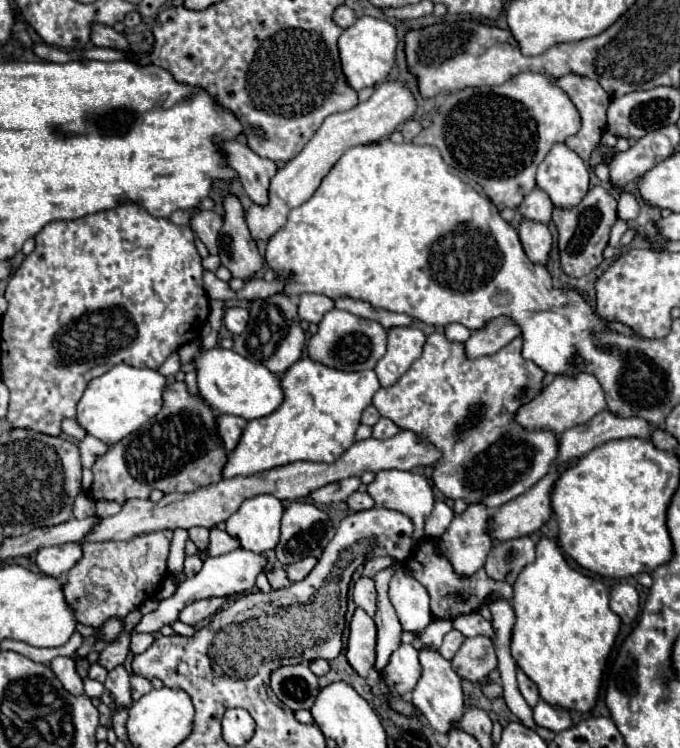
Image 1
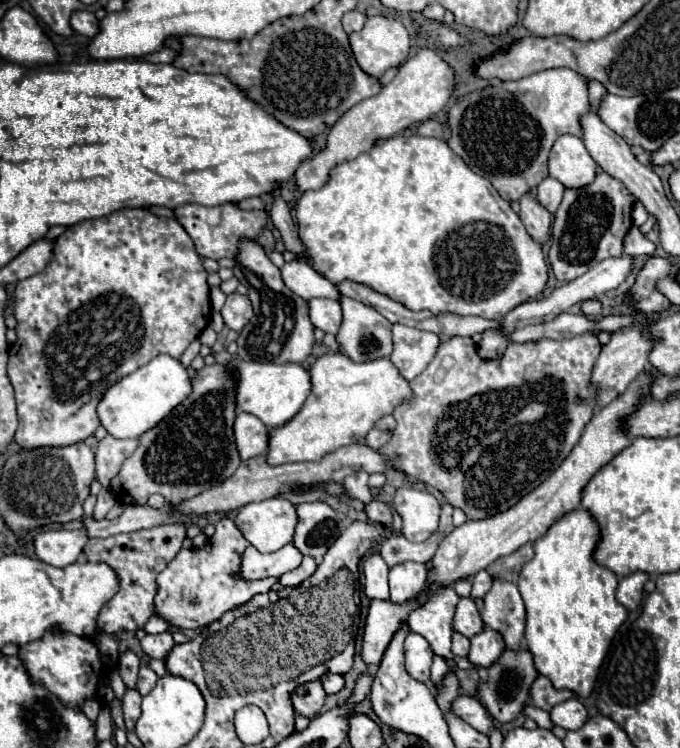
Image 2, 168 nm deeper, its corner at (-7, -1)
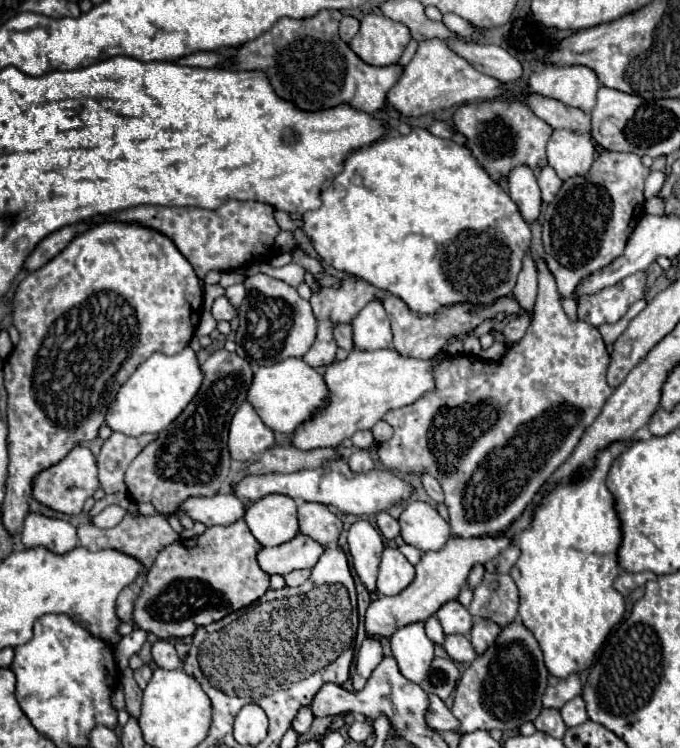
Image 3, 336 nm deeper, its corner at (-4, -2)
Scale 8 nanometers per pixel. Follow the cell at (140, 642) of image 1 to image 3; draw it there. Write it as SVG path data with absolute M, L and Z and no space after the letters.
M169 640L153 642L151 656L153 656L153 660L155 660L155 664L159 668L165 668L165 670L179 670L181 668L181 660L179 660L179 656L175 652L173 642L169 642Z

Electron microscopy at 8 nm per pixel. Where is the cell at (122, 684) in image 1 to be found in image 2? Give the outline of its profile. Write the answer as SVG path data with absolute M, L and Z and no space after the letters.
M126 689L126 695L122 697L122 711L128 731L134 731L134 725L140 717L140 703L142 703L142 695L136 689Z

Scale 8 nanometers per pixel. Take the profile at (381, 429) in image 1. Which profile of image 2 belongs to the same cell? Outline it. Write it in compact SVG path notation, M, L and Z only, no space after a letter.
M372 429L372 431L366 435L366 445L372 447L372 449L380 449L382 445L388 443L388 437L390 437L390 433L380 431L380 429Z

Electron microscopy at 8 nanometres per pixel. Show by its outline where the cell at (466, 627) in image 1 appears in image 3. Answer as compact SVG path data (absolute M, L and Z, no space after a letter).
M457 600L443 604L435 616L439 618L445 634L469 634L471 626L473 626L473 618L471 618L469 610L463 604L459 604Z

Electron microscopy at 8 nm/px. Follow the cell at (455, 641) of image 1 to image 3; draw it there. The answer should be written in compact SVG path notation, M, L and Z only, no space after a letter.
M463 634L447 636L443 648L449 654L449 658L455 660L455 662L473 662L477 658L477 654L475 654L469 638L463 636Z

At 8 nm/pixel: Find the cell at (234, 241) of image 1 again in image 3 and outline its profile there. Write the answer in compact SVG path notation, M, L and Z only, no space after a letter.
M263 272L245 278L245 300L239 308L239 328L235 332L237 354L255 366L271 366L285 358L303 358L315 342L317 320L311 304L303 300L295 288L275 280Z

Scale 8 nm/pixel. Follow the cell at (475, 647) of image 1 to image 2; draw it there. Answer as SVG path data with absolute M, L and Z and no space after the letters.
M486 627L482 633L474 635L470 639L472 647L468 653L470 663L480 665L480 667L488 667L492 665L492 661L496 661L496 657L500 657L502 649L504 649L504 639L498 631Z

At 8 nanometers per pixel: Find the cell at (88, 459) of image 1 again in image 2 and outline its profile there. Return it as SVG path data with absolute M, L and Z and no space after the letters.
M106 435L96 449L96 479L102 487L110 487L110 481L118 475L122 463L136 451L138 439L116 439Z

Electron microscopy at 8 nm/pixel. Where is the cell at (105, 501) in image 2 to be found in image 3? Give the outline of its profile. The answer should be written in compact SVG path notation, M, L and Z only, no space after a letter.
M27 514L21 538L25 548L45 546L55 554L67 554L79 542L77 528L71 522L45 518L41 514Z

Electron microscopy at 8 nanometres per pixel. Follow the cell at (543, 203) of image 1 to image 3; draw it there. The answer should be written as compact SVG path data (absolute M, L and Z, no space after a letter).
M545 166L545 168L539 170L537 182L539 182L539 188L541 188L541 194L543 194L543 202L545 204L553 202L553 198L557 196L557 190L563 184L551 166Z

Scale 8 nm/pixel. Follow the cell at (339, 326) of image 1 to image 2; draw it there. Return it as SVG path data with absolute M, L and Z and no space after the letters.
M342 295L340 305L342 305L344 321L340 325L336 339L340 343L342 353L358 363L388 357L392 353L392 323L384 315L380 315L376 309L368 305L360 305L360 301L352 301L350 297Z

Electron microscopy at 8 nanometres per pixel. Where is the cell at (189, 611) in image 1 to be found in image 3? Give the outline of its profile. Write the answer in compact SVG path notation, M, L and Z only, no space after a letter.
M237 520L229 526L209 526L207 532L197 538L179 540L175 544L165 546L147 574L141 596L135 600L133 618L137 626L147 632L153 632L155 636L163 640L183 638L183 636L195 634L199 626L207 626L239 608L249 606L251 602L255 602L259 596L263 596L269 590L269 576L257 566L257 560L255 560L255 554L259 550L261 546L249 532L245 520Z

